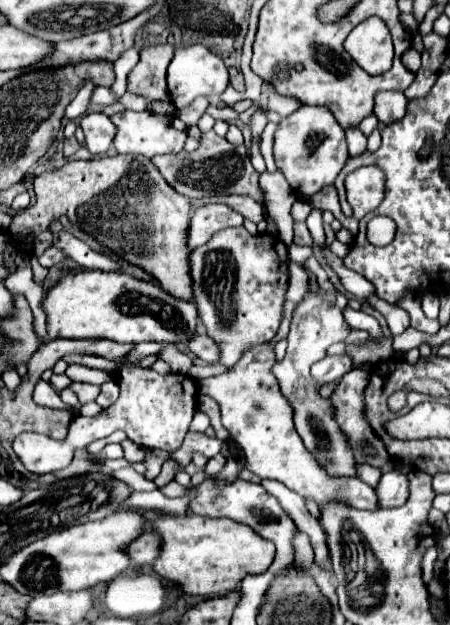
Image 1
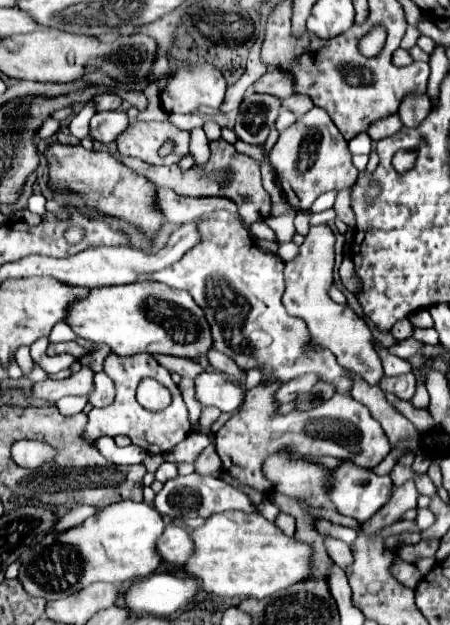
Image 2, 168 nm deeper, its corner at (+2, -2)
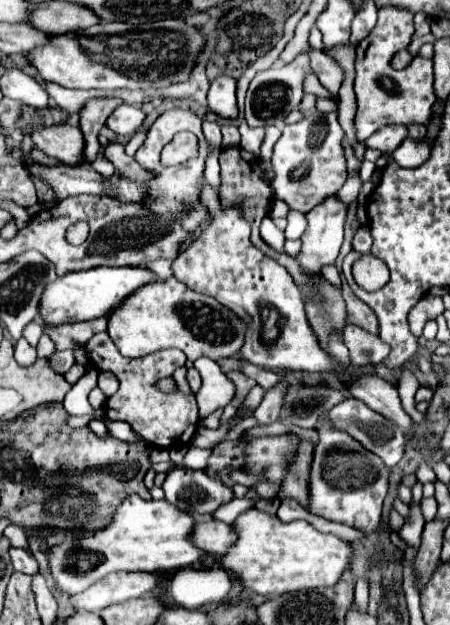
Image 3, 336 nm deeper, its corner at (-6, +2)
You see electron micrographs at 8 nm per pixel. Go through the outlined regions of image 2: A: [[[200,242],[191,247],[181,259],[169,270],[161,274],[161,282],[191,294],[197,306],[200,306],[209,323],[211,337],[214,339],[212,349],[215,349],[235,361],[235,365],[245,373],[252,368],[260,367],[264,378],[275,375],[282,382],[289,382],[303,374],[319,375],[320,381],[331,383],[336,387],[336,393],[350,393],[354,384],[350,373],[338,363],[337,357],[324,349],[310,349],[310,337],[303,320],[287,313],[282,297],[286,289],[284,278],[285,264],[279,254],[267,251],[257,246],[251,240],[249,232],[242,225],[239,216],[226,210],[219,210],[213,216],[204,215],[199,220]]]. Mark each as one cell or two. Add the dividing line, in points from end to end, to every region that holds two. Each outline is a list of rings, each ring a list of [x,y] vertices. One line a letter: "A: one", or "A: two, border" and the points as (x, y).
A: one

